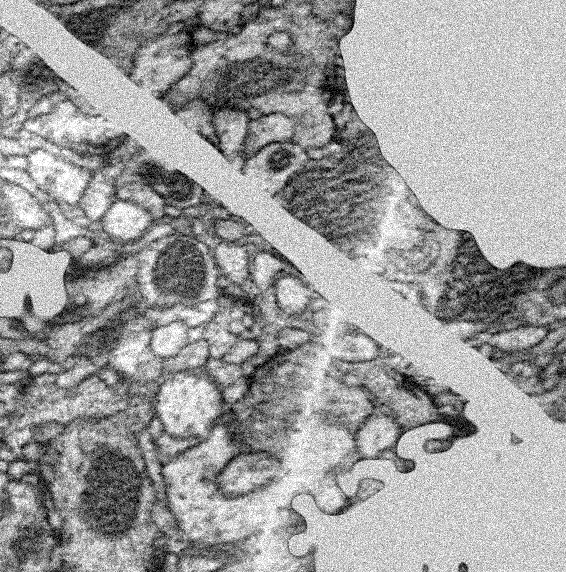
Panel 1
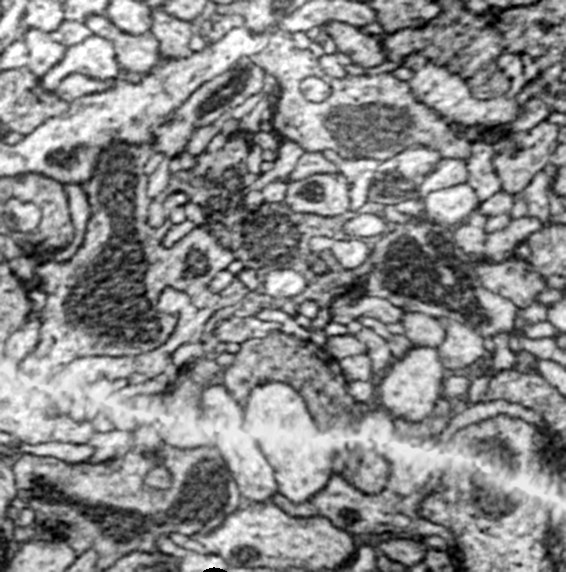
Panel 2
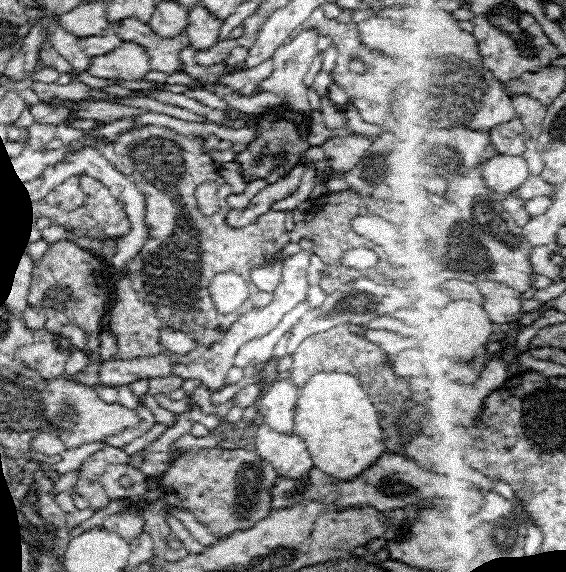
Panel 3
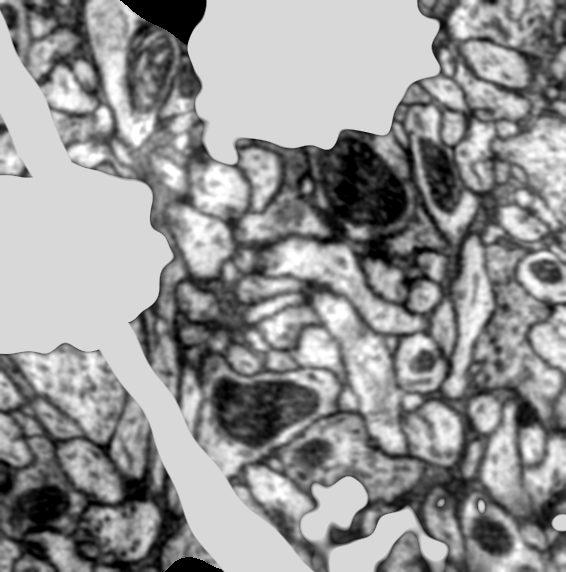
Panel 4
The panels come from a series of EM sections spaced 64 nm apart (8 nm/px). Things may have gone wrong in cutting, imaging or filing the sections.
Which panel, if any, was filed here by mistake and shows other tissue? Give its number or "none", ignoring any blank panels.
4

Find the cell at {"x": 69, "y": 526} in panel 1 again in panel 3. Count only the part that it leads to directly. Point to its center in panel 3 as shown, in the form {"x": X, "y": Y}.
{"x": 536, "y": 434}

